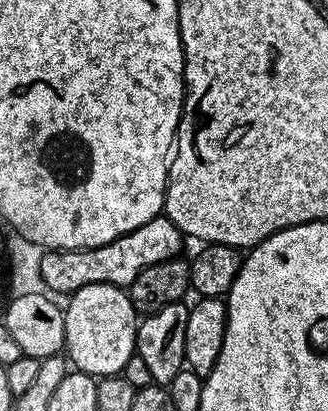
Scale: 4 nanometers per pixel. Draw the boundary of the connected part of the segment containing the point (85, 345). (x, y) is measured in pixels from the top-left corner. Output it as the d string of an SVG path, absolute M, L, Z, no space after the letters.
M107 283L84 285L75 291L65 304L66 330L65 354L77 370L86 375L103 377L122 375L124 365L136 353L140 316L134 310L129 294L123 288Z

